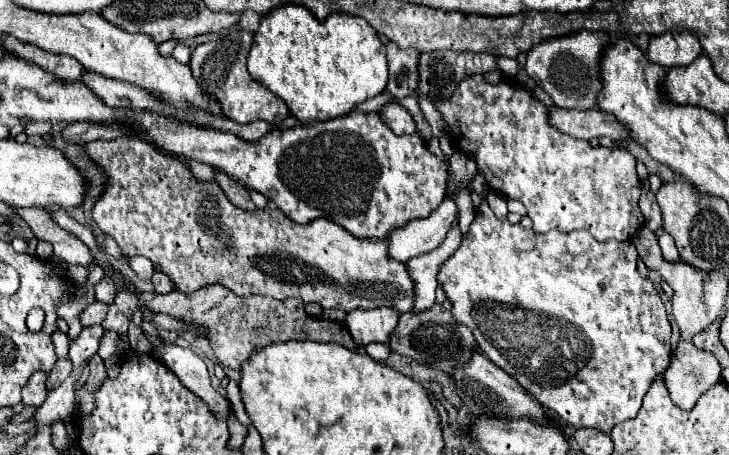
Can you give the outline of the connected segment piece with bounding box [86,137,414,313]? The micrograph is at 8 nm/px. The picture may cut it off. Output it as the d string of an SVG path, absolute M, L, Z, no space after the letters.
M120 137L116 141L92 141L86 145L86 153L106 171L108 175L108 185L106 185L106 191L102 195L102 199L94 205L94 221L98 223L98 227L108 233L120 247L120 251L124 255L146 255L152 263L154 263L154 269L160 271L160 273L166 273L178 291L184 291L184 293L192 293L192 291L198 291L206 285L212 285L212 283L220 283L224 287L228 287L230 291L234 291L236 295L272 295L276 297L278 301L284 301L288 297L298 297L302 299L304 303L310 303L310 301L316 301L320 303L324 309L332 309L332 307L340 307L340 309L356 309L356 307L362 307L362 309L374 309L374 307L392 307L396 309L398 313L408 313L412 311L412 305L414 305L414 285L412 285L412 277L408 277L408 267L406 263L400 263L400 261L394 261L388 257L388 245L384 241L368 241L368 239L360 239L360 237L354 237L350 235L344 227L336 225L334 221L328 221L328 219L314 219L306 225L300 225L300 223L294 223L290 221L280 209L258 209L258 211L242 211L238 207L234 207L226 195L222 193L222 189L218 187L218 183L202 183L202 181L196 181L192 177L192 173L188 171L186 165L182 165L178 159L172 159L160 151L156 151L152 145L140 141L140 139L134 139L134 137Z

